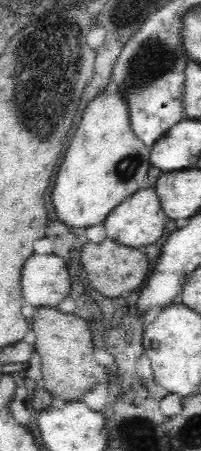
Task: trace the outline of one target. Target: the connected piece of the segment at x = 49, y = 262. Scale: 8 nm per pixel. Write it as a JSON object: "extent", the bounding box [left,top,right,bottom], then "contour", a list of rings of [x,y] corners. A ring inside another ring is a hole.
{"extent":[20,253,70,307],"contour":[[[58,253],[32,254],[20,273],[23,299],[34,307],[56,306],[70,296],[70,274]]]}

